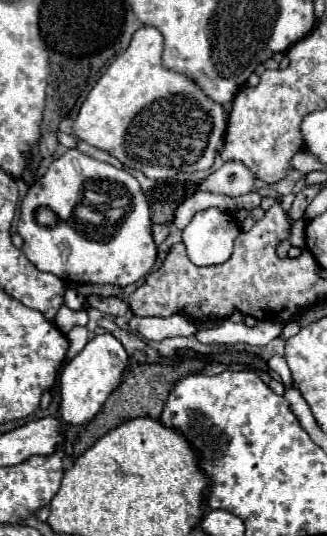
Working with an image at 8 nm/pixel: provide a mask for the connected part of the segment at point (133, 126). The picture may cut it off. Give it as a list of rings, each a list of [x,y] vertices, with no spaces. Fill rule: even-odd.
[[[139,27],[125,53],[89,91],[73,125],[77,139],[111,153],[125,167],[137,169],[149,179],[209,169],[227,127],[223,105],[207,97],[193,79],[163,65],[163,41],[157,27]]]

